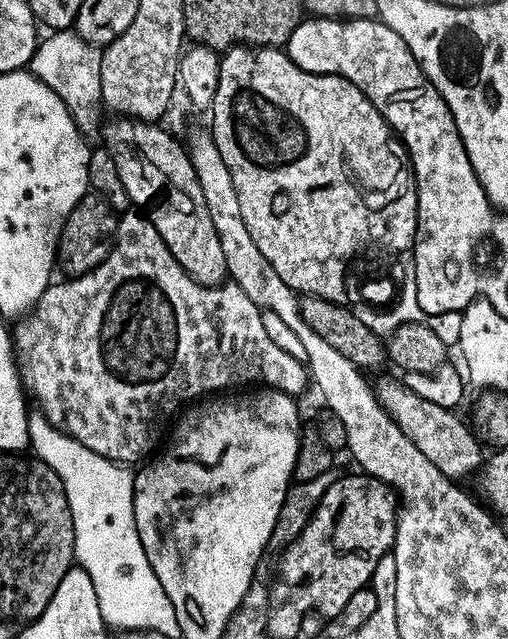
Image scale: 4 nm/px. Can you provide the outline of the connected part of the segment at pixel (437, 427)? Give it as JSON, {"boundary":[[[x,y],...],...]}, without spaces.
{"boundary":[[[399,378],[374,381],[373,387],[379,405],[391,415],[393,422],[397,422],[401,434],[405,434],[405,438],[409,438],[409,442],[413,442],[413,446],[417,446],[417,450],[421,450],[421,454],[425,454],[425,458],[429,458],[429,462],[433,462],[433,466],[441,470],[441,474],[459,482],[462,481],[462,476],[480,471],[485,460],[485,455],[483,456],[482,450],[479,449],[480,437],[472,431],[469,424],[467,429],[467,424],[458,416],[458,411],[420,398],[419,395],[413,394],[413,390],[406,388]]]}

